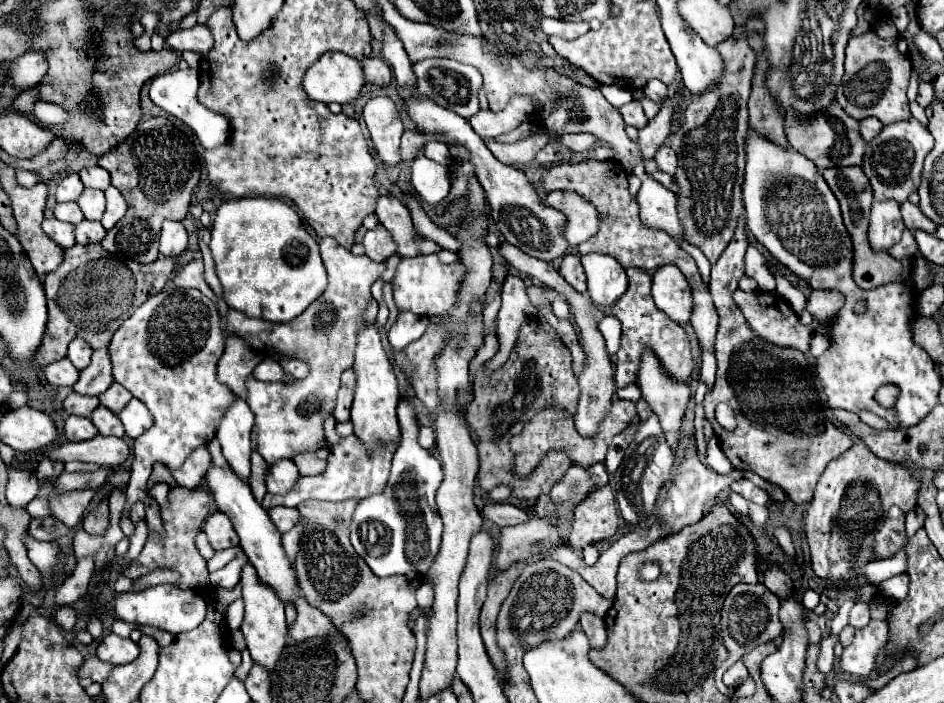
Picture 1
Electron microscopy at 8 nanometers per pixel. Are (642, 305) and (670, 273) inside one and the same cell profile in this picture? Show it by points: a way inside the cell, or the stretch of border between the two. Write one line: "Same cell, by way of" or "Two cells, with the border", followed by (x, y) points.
Two cells, with the border (651, 273), (651, 294), (656, 307), (668, 315), (672, 321), (682, 326)

